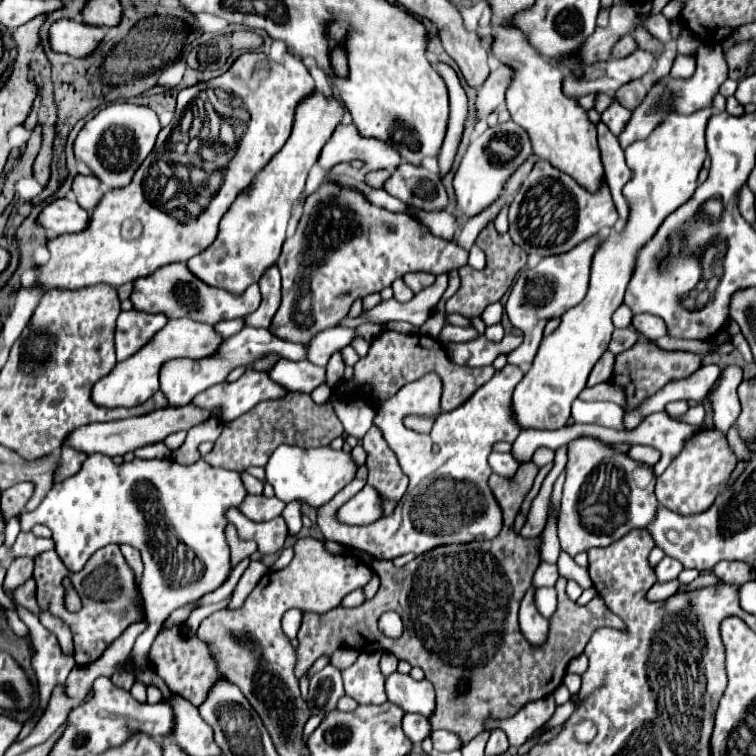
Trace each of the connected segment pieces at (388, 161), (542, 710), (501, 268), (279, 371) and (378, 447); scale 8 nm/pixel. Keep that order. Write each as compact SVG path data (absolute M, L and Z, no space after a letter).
M338 125L328 143L322 149L322 157L318 157L318 165L324 171L330 171L336 163L344 161L364 161L366 167L384 167L394 171L402 159L394 147L374 137L360 137L354 125Z
M546 695L544 699L538 701L530 701L528 705L524 705L514 717L506 719L506 721L488 721L486 729L494 729L500 727L506 731L510 745L520 747L538 727L542 727L554 713L556 709L556 701L554 695Z
M490 223L488 227L482 229L482 233L476 239L476 245L486 253L488 265L484 271L476 271L472 267L462 267L460 269L460 279L462 285L456 291L456 295L452 295L446 301L446 313L458 313L464 317L478 317L490 303L496 303L502 299L502 295L510 289L514 275L526 265L526 251L520 249L518 245L514 245L514 241L510 239L510 235L498 235L494 229L494 223Z
M280 359L268 373L272 381L282 385L288 391L300 391L300 393L312 393L318 385L326 381L326 369L318 367L310 361L288 361Z
M372 427L364 435L368 485L372 485L382 497L382 515L390 515L408 487L408 477L400 469L398 457L388 449L378 427Z

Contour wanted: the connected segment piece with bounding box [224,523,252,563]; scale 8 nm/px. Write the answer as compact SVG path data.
M228 523L228 527L226 527L226 541L228 541L228 545L230 545L230 553L232 553L232 563L240 563L242 559L246 559L246 557L250 557L250 545L252 543L240 543L240 539L238 539L238 535L236 535L236 527L234 525L230 525Z

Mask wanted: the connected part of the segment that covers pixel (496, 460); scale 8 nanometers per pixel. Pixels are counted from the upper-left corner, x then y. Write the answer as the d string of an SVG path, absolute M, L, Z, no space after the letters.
M492 453L488 457L488 463L490 463L492 471L498 473L500 477L514 477L518 471L518 463L514 461L514 457L510 453Z

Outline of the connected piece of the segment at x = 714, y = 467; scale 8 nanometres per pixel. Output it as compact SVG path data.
M716 429L698 431L682 449L682 453L668 465L668 469L656 481L656 499L662 507L680 513L696 515L706 511L716 495L726 487L732 469L736 467L736 455L730 451L728 441Z

